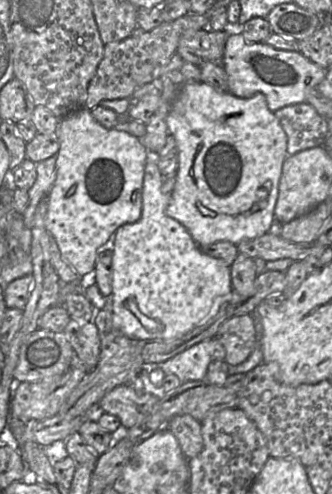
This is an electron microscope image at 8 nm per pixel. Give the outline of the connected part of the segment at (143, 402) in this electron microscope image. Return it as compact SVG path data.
M121 385L107 392L97 408L117 416L121 425L129 429L148 416L157 401L157 393L140 392L132 385Z

